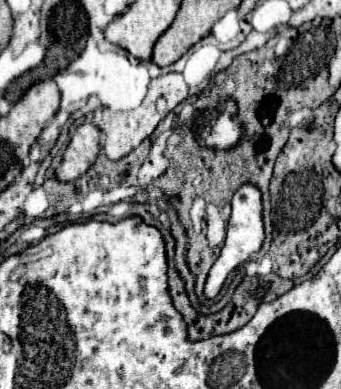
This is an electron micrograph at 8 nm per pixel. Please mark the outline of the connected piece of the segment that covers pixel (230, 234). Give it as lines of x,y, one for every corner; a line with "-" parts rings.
243,183
235,195
233,195
233,201
231,201
231,219
229,219
229,225
227,225
227,239
225,239
225,245
221,249
221,255
219,259
215,261
213,269
209,271
209,277
207,277
207,285
205,285
205,295
209,299
213,299
219,289
223,287
227,275
237,267
241,265
243,261
247,261
253,253
257,253
265,241
265,225
263,225
263,197
261,197
261,191
257,189
257,185
253,183

